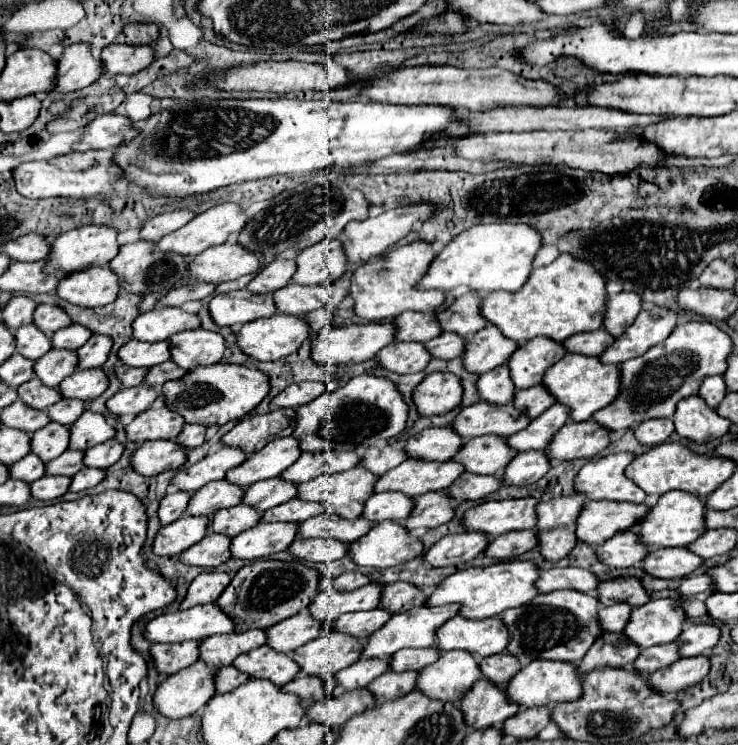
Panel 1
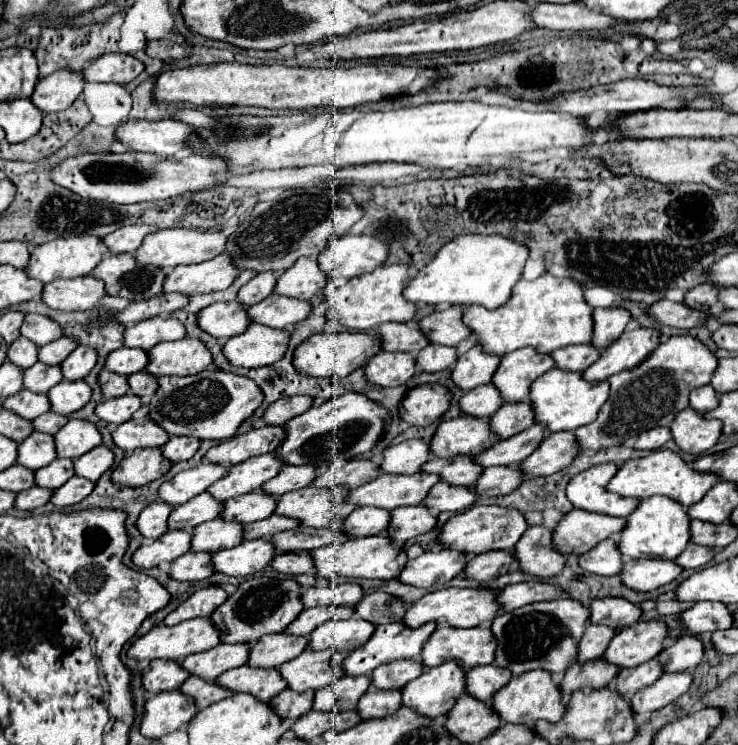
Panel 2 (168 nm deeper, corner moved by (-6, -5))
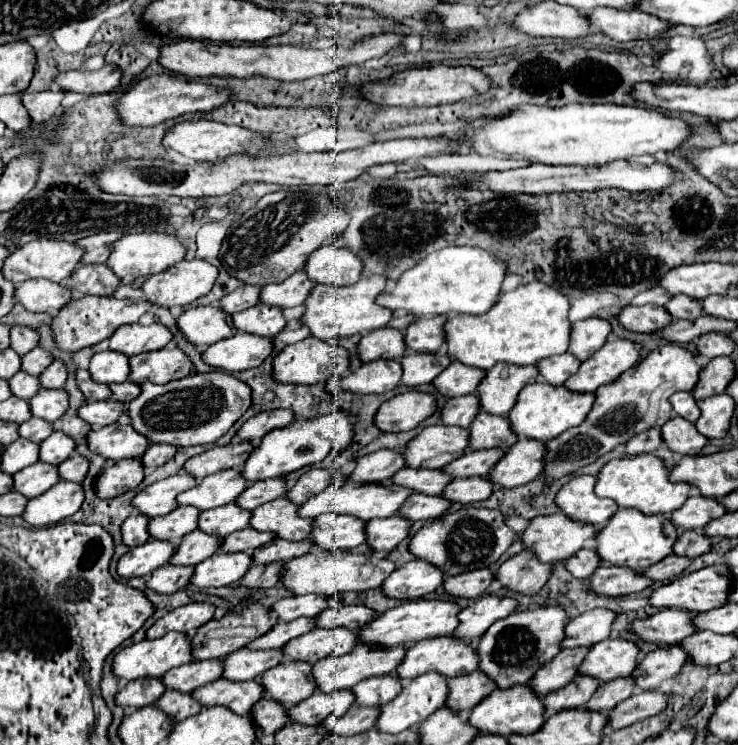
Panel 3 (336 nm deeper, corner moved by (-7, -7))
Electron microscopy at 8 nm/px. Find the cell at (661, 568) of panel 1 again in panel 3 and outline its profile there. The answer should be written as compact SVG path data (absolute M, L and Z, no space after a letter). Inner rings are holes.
M600 566L590 576L590 582L592 582L592 592L602 596L628 596L642 592L654 584L654 580L650 580L640 572L634 572L630 568L610 568L610 566Z

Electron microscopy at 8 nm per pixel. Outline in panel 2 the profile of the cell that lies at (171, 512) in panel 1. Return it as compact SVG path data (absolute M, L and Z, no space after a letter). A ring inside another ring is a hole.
M153 502L149 504L137 518L137 530L143 538L155 540L157 536L163 536L167 530L165 518L171 514L173 506L165 506L165 502Z

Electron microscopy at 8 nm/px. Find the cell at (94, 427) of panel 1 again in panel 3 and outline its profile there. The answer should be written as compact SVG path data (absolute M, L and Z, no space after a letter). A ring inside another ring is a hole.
M52 432L40 444L40 460L58 466L64 460L68 460L74 450L76 450L76 442L68 434L64 434L64 432Z

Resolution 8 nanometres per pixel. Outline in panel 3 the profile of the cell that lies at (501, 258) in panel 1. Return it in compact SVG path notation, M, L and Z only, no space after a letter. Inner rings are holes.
M448 246L432 252L430 256L426 256L426 260L406 270L392 288L376 298L376 302L384 308L408 310L420 318L452 312L484 314L496 304L506 272L506 262L490 256L488 252L482 252L482 248Z

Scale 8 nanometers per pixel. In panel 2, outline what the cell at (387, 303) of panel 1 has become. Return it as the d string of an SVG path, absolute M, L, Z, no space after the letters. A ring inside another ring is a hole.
M391 264L391 266L379 266L373 272L351 278L339 288L333 288L333 282L329 282L323 290L325 300L329 304L327 322L341 324L345 330L371 330L383 322L409 322L409 320L413 320L417 306L407 302L401 294L405 288L407 276L409 276L409 266Z

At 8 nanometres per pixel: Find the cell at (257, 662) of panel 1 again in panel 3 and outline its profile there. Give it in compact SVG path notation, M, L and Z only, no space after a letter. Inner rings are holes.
M218 678L218 680L214 680L214 682L210 682L210 684L194 690L194 698L196 698L202 706L218 706L218 704L222 704L222 706L228 706L230 710L238 712L240 716L250 716L254 704L262 698L262 686L260 686L258 680L252 680L252 682L234 682L234 684L230 684L230 680Z

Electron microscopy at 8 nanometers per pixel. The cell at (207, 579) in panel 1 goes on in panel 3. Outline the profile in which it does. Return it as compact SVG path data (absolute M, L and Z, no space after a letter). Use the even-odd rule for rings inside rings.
M190 602L186 606L180 606L172 612L168 612L164 618L156 620L152 628L148 628L146 638L160 638L170 630L184 632L188 636L194 636L194 632L214 618L216 606L206 602Z

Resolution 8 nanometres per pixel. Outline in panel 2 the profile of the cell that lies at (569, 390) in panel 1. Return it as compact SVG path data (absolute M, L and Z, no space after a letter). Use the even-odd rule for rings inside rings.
M549 370L541 378L537 378L529 388L529 402L535 412L535 424L541 424L545 432L561 432L561 430L575 430L585 426L597 418L599 408L609 398L609 382L585 382L581 374L571 372L565 374L563 370Z

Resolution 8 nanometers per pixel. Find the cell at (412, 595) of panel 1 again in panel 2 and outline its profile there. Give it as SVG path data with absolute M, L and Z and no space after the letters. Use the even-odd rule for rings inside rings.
M373 592L365 594L361 602L355 604L355 614L371 624L391 624L399 622L405 614L405 606L399 598L393 598L385 592Z

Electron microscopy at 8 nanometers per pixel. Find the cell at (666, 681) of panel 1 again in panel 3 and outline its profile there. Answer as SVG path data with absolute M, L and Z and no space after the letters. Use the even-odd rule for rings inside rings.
M646 690L646 692L636 692L630 696L626 702L618 704L612 712L608 712L610 726L612 728L626 728L634 722L646 720L650 716L660 714L668 706L668 694L660 690Z

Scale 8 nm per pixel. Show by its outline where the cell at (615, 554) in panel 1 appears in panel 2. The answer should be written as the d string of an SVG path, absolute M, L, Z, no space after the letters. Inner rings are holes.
M603 540L595 548L579 556L579 566L591 574L615 576L617 570L621 570L623 562L617 554L617 546L613 546L613 540Z

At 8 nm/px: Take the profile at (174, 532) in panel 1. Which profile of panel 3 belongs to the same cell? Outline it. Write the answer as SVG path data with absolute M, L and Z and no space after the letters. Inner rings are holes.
M148 540L142 546L130 548L130 552L124 554L118 562L118 574L124 578L148 576L156 568L170 562L170 556L174 556L174 548L174 544L164 540Z

